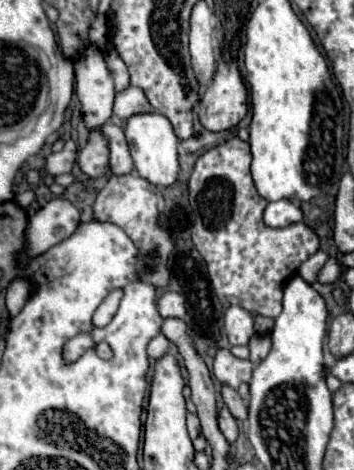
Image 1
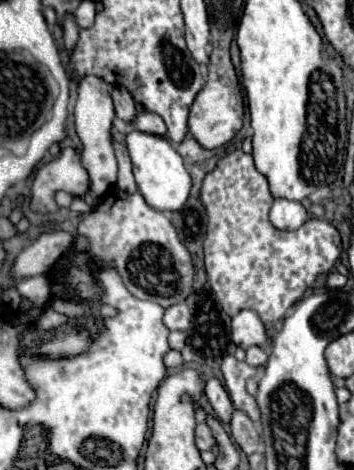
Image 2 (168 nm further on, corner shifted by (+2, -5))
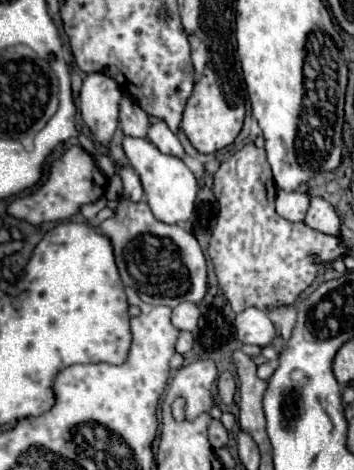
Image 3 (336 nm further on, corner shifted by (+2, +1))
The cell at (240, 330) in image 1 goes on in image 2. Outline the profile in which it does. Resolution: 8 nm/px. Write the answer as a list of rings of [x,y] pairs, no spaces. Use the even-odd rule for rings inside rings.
[[[243,310],[237,316],[233,316],[231,328],[233,328],[233,332],[231,332],[233,342],[237,346],[241,346],[243,350],[247,350],[251,346],[261,346],[267,340],[265,324],[259,318],[259,314],[253,310]]]

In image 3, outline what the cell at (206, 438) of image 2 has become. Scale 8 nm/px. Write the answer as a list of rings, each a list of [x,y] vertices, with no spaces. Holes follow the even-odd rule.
[[[211,420],[207,434],[209,434],[209,442],[211,442],[213,448],[221,448],[229,440],[229,434],[227,434],[227,430],[223,428],[223,424],[219,420]]]

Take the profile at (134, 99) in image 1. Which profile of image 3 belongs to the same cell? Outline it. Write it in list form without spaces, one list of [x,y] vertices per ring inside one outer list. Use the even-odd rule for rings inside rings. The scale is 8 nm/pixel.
[[[157,120],[149,126],[149,132],[147,132],[147,138],[165,154],[175,154],[179,158],[185,156],[183,152],[183,146],[181,142],[177,140],[177,136],[167,128],[167,124],[163,120]]]

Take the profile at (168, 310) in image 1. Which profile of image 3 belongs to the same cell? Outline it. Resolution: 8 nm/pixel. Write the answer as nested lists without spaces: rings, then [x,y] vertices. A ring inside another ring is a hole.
[[[181,302],[179,306],[173,308],[173,316],[171,322],[175,328],[179,330],[195,330],[197,328],[197,320],[199,320],[199,308],[193,302]]]

